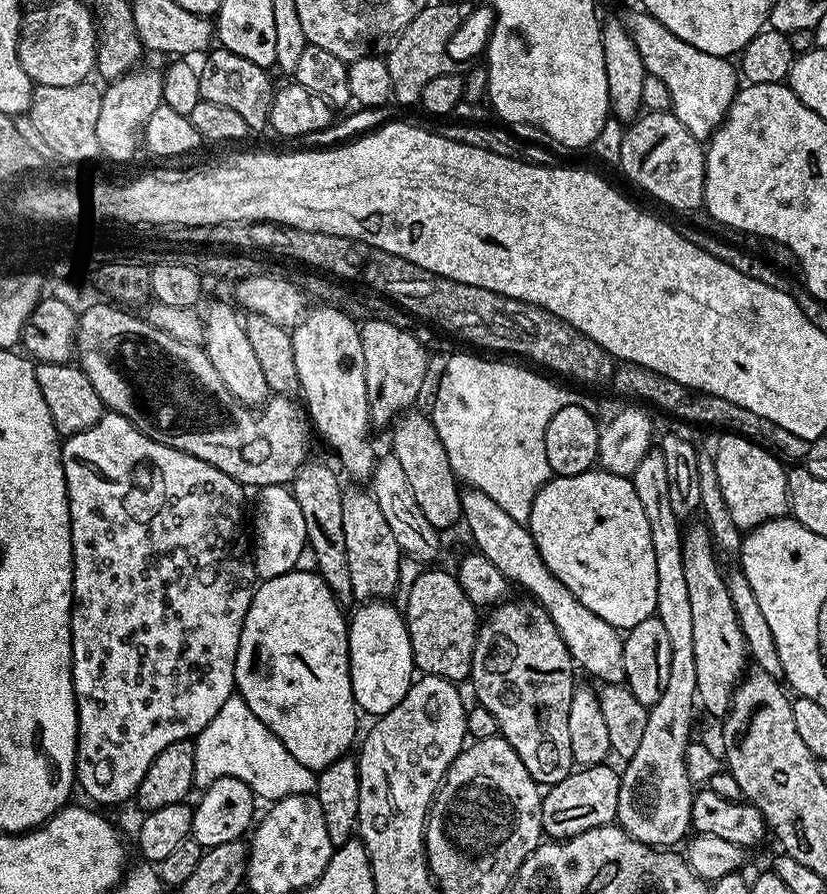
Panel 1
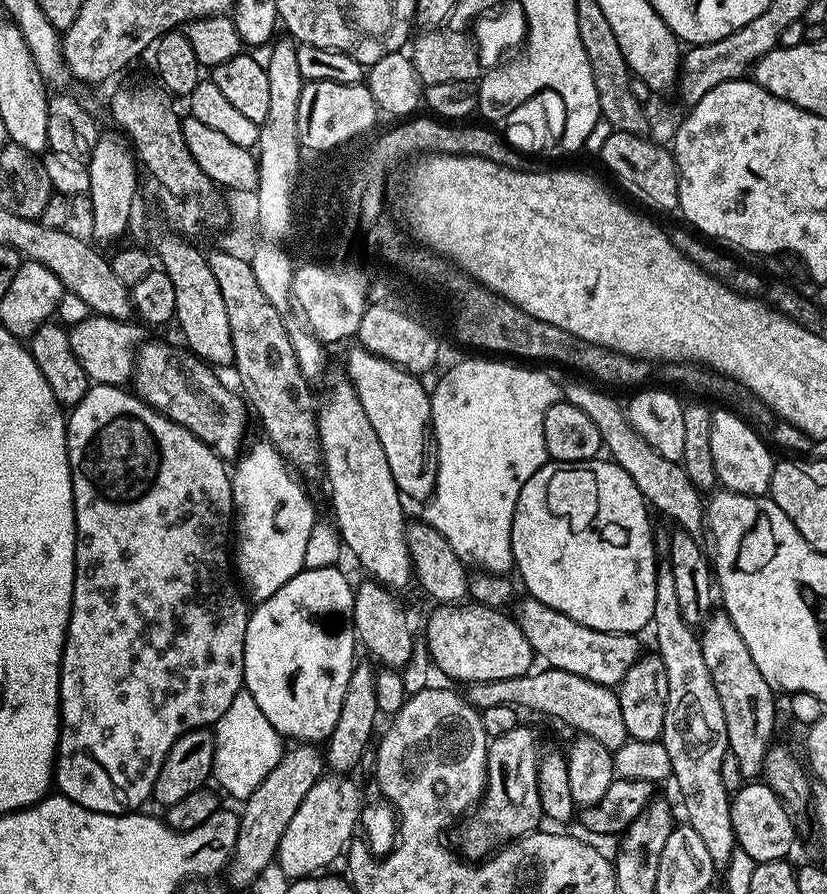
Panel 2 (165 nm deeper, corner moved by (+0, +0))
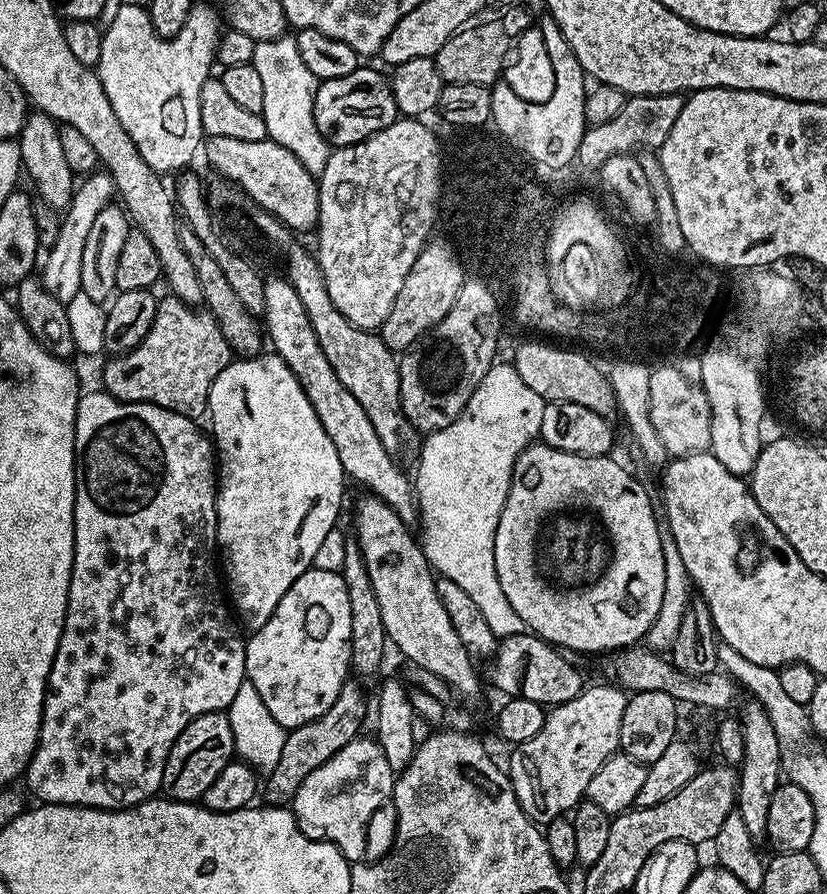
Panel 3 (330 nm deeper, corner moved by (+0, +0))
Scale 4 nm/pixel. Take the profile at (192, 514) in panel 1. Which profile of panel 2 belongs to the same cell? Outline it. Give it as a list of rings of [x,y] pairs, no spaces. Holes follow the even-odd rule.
[[[92,384],[86,398],[82,398],[82,402],[78,402],[76,407],[71,409],[66,416],[68,465],[72,471],[72,501],[76,515],[76,573],[74,574],[74,590],[72,591],[72,613],[68,619],[68,632],[64,635],[64,653],[60,659],[60,740],[56,743],[56,763],[54,765],[54,784],[59,795],[70,798],[78,806],[89,808],[95,812],[105,812],[111,816],[123,816],[126,812],[143,809],[145,807],[143,804],[149,803],[154,790],[154,782],[158,778],[158,770],[162,770],[162,762],[166,762],[166,754],[174,746],[176,739],[183,732],[189,732],[192,728],[207,728],[215,725],[216,721],[222,718],[222,714],[226,714],[230,702],[234,702],[234,698],[244,688],[244,643],[246,642],[246,626],[250,611],[249,601],[234,579],[234,564],[230,559],[230,552],[228,556],[228,527],[231,524],[233,527],[234,509],[232,507],[232,477],[225,461],[216,456],[214,450],[210,450],[210,446],[203,444],[190,430],[178,426],[162,413],[155,412],[149,404],[145,404],[139,396],[131,391],[128,391],[129,393],[124,391],[128,390],[115,384]]]

